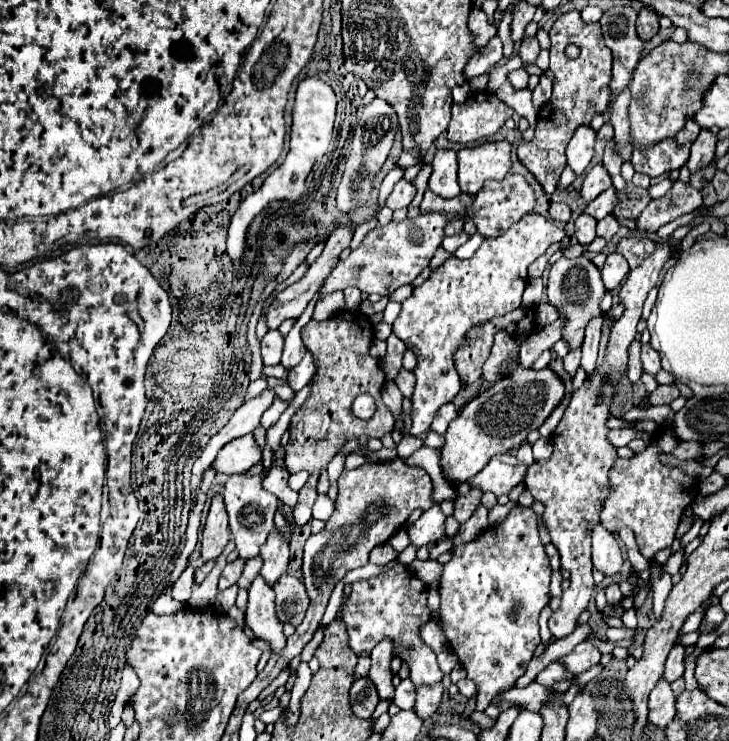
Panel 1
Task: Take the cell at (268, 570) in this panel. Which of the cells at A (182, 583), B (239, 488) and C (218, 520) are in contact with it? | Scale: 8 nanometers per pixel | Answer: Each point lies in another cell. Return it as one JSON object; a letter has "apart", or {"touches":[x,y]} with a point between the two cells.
{"A":"apart","B":{"touches":[264,541]},"C":"apart"}

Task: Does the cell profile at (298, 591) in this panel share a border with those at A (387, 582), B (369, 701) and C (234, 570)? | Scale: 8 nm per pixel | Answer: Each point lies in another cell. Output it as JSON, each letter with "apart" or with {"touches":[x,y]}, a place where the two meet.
{"A":"apart","B":"apart","C":"apart"}

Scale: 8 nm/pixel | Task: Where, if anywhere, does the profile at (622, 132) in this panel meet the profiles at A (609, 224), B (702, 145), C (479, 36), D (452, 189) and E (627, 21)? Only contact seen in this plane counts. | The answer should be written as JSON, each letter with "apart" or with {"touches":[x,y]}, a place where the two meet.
{"A":"apart","B":"apart","C":"apart","D":"apart","E":{"touches":[620,92]}}

